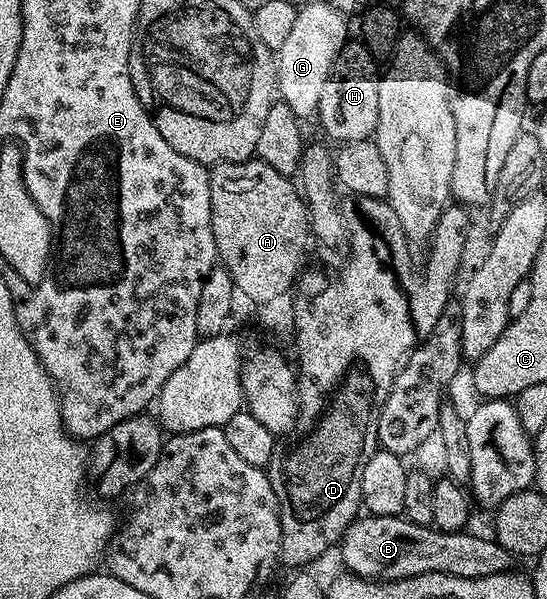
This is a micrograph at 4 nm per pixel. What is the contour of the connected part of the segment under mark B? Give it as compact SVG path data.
M377 515L361 516L351 523L339 543L339 551L344 566L357 577L369 581L397 581L423 574L451 574L464 578L481 578L483 576L506 573L512 569L515 558L507 549L490 537L483 538L469 534L468 531L446 531L434 527L421 526L401 516L379 517Z

